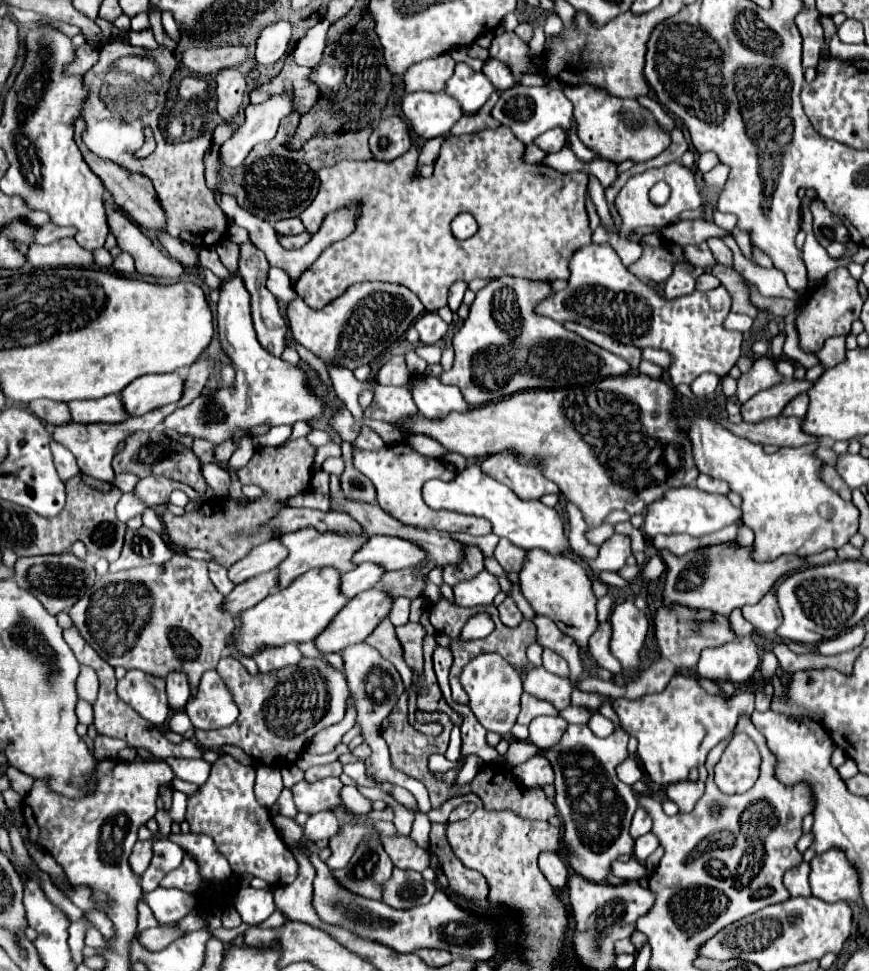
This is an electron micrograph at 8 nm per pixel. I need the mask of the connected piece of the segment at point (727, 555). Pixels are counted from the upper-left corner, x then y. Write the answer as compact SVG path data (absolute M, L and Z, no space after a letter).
M732 541L706 547L706 549L700 549L696 555L690 553L684 557L676 557L668 551L660 551L668 567L666 585L662 591L662 603L666 607L682 605L688 609L708 609L712 613L728 617L736 607L758 603L780 577L794 573L806 565L804 559L796 555L784 555L780 557L780 561L756 563L752 561L750 553L752 553L750 547L736 547L736 543Z

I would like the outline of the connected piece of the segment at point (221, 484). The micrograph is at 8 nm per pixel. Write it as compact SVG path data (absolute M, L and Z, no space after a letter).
M202 463L202 475L206 483L210 483L212 489L216 491L216 497L228 495L228 487L230 487L228 471L224 471L220 465L214 465L214 463Z

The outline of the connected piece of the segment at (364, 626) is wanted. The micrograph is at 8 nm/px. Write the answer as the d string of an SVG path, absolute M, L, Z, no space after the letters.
M378 587L370 589L370 591L364 591L360 595L356 595L354 599L350 599L350 603L346 603L336 619L332 619L332 623L322 631L322 635L318 635L314 639L314 645L320 653L340 653L344 651L348 645L356 645L356 643L362 643L372 631L374 627L384 619L384 615L390 613L390 607L392 607L392 599Z

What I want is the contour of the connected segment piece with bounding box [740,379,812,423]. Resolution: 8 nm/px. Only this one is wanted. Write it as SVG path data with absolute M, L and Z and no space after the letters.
M784 381L780 385L770 387L768 391L760 391L758 395L754 395L752 399L748 399L746 403L740 405L740 415L744 421L764 421L764 419L772 419L778 417L782 413L782 407L792 401L796 395L808 391L812 387L810 381Z

